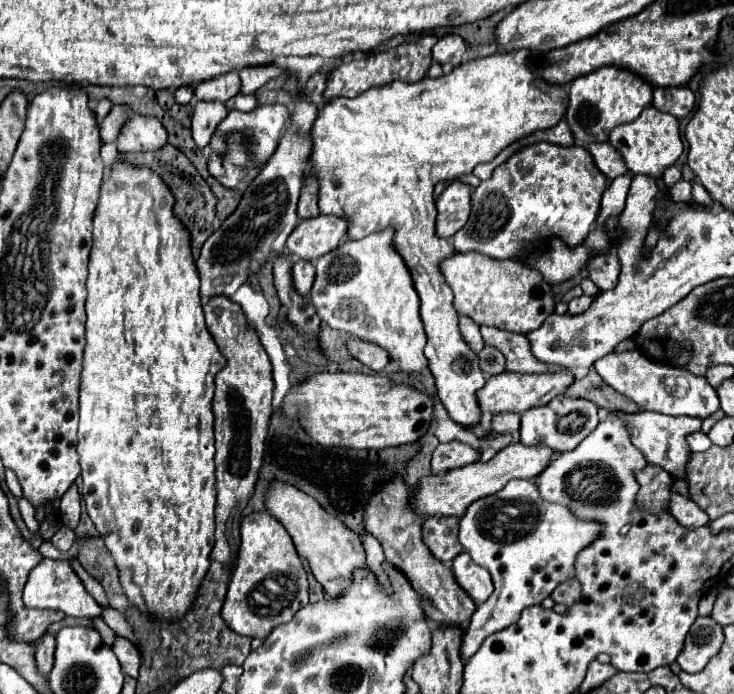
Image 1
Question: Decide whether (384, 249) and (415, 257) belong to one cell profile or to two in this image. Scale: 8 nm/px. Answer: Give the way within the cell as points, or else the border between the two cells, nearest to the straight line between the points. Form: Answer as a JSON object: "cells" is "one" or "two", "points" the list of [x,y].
{"cells":"two","points":[[346,238],[358,240],[392,226],[395,229],[394,245],[398,253],[401,253],[410,270],[414,287],[420,298],[420,312]]}

